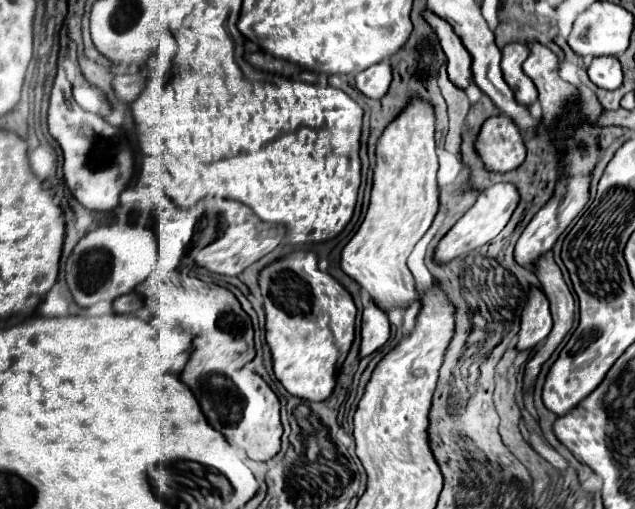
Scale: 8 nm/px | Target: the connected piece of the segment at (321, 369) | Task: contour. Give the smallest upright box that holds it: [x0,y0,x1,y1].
[260,252,356,402]

